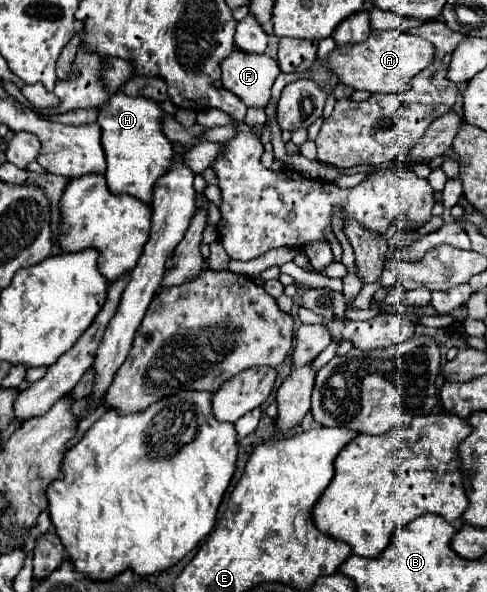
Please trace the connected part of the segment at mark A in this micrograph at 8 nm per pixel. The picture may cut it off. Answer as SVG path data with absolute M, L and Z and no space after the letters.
M384 30L384 32L372 32L366 42L354 44L354 46L342 46L334 48L334 52L328 56L326 66L336 72L342 84L354 88L354 90L366 90L366 92L394 92L400 94L404 90L410 90L410 80L432 64L436 48L432 42L400 32L400 30Z

